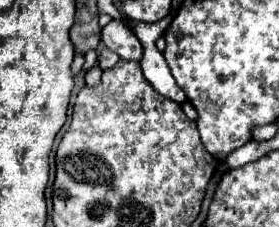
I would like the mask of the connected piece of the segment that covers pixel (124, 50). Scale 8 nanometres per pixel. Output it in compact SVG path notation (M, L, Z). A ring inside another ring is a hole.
M111 21L107 27L103 27L101 41L107 45L107 49L115 51L125 61L141 61L141 57L143 57L141 41L121 21Z

